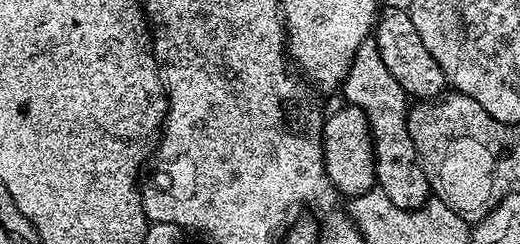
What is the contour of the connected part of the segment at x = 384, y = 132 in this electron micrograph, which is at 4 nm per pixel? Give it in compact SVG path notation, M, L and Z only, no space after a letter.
M373 39L365 40L357 49L343 82L344 89L344 100L350 105L359 106L369 124L373 136L376 184L397 207L422 208L430 200L431 190L425 172L417 162L415 143L411 143L407 127L407 104L405 105L407 94L384 66Z

